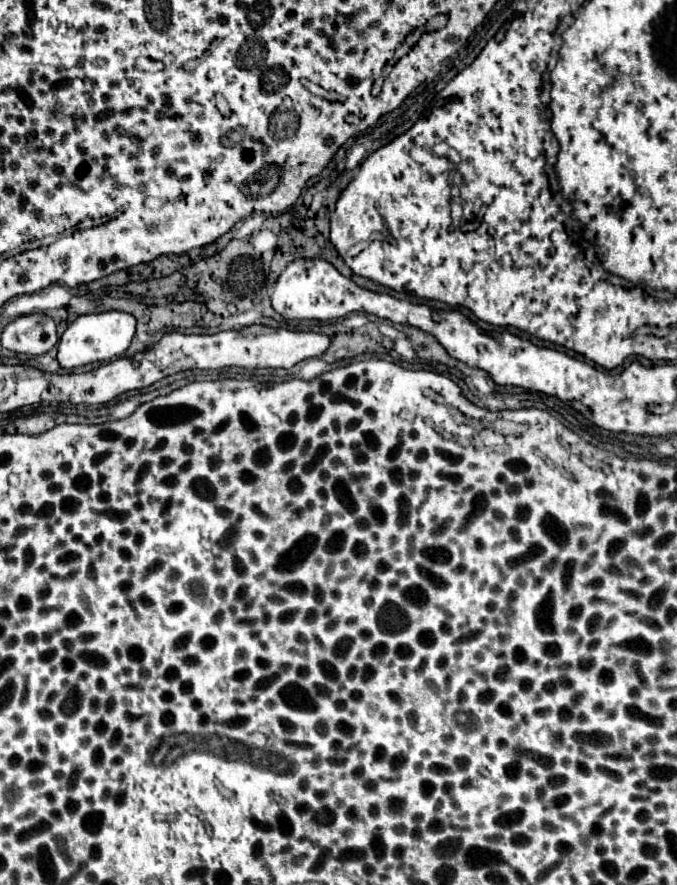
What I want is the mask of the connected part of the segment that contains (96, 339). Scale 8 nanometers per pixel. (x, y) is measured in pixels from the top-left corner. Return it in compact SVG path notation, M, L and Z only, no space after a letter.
M104 311L80 315L68 329L62 333L58 343L58 363L62 369L74 369L94 361L110 361L122 355L136 335L136 319L126 311Z

